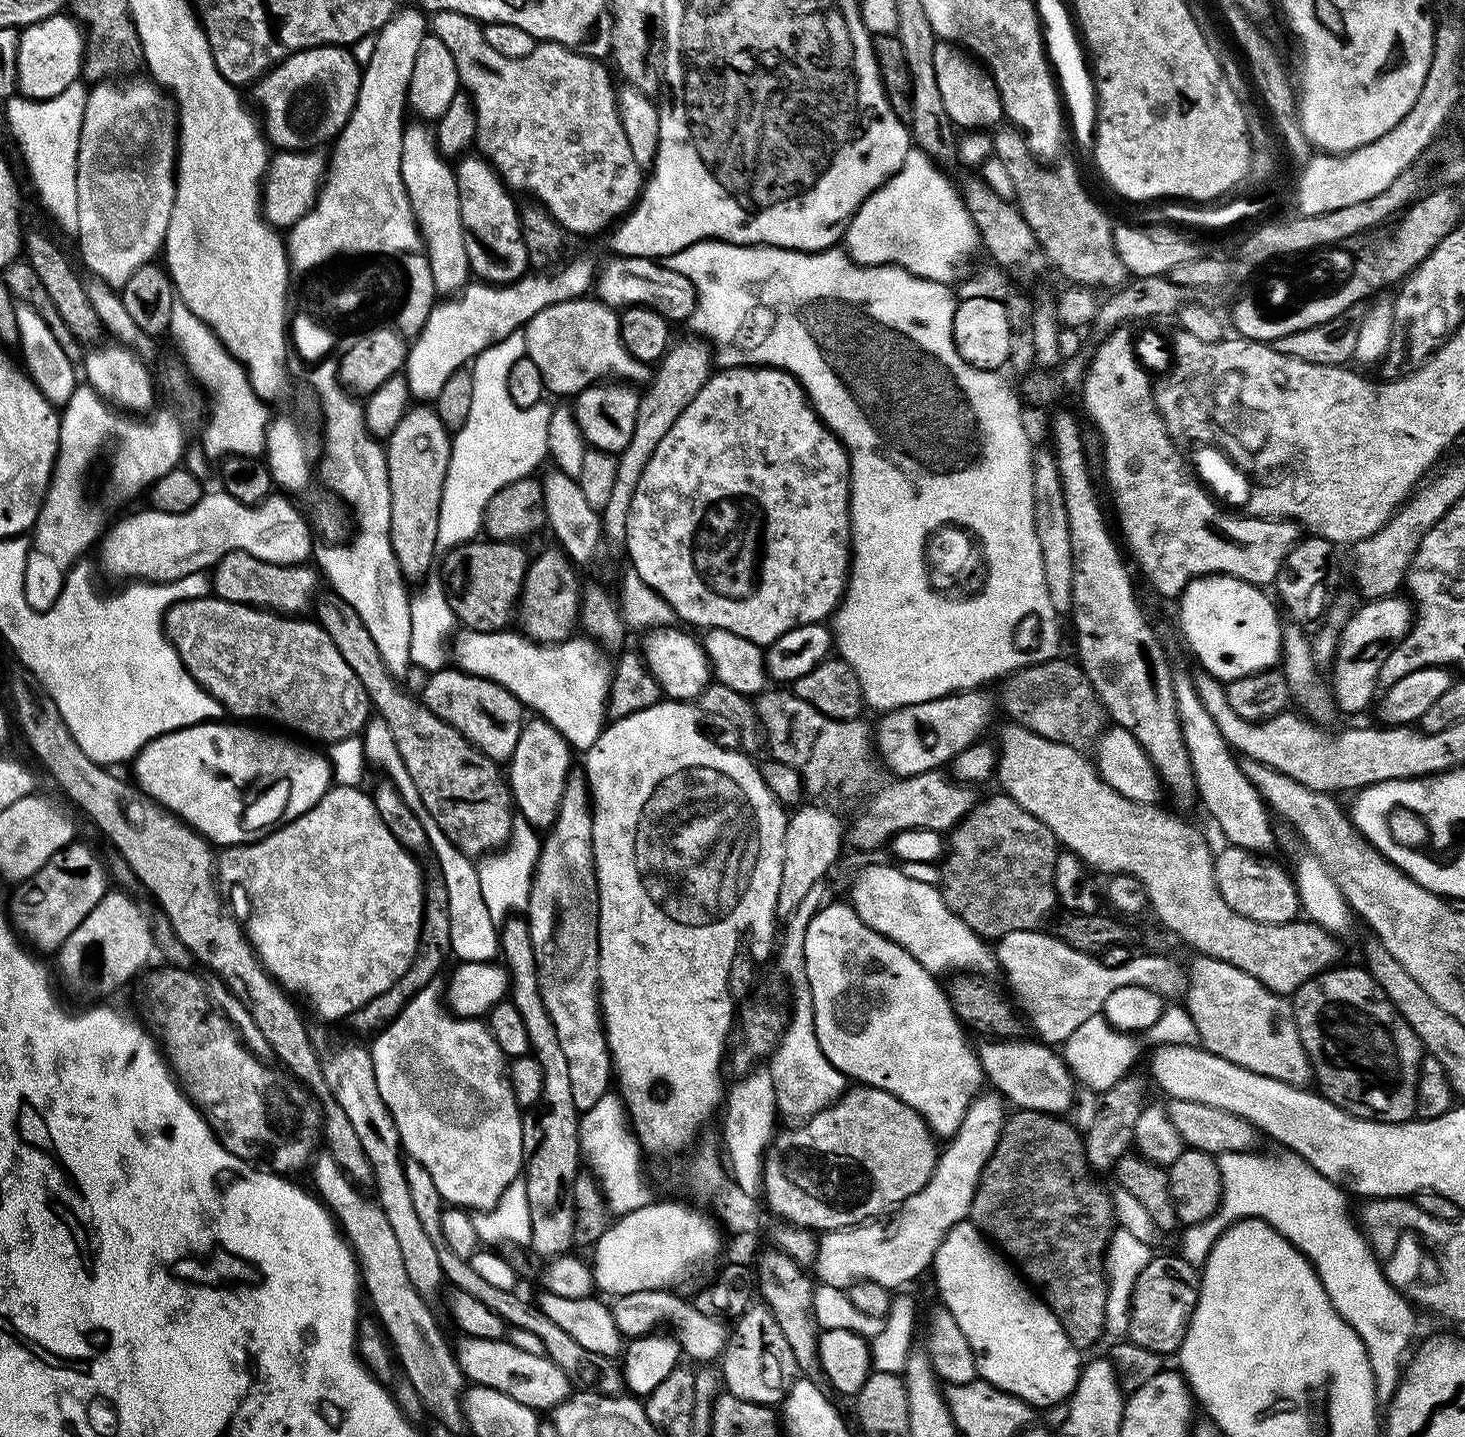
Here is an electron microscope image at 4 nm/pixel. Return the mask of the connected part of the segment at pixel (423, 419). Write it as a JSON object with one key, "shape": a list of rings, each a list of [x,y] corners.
{"shape":[[[424,402],[409,407],[403,418],[394,426],[391,434],[386,437],[386,462],[390,478],[390,542],[394,550],[394,558],[398,560],[405,581],[413,582],[412,580],[420,579],[423,581],[432,559],[434,559],[433,564],[437,559],[438,514],[442,506],[442,490],[446,482],[446,470],[450,466],[451,453],[450,429],[442,422],[442,418],[438,418],[435,407]]]}

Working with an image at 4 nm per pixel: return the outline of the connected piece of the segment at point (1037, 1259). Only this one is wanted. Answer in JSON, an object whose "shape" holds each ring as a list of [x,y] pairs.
{"shape":[[[1025,1108],[1013,1111],[1013,1113],[1013,1116],[1011,1113],[1005,1119],[1004,1128],[1000,1132],[1000,1141],[996,1143],[994,1154],[990,1154],[990,1158],[982,1170],[968,1215],[976,1229],[984,1233],[989,1241],[1015,1265],[1021,1277],[1031,1285],[1036,1295],[1043,1300],[1046,1307],[1054,1314],[1054,1318],[1058,1318],[1062,1330],[1066,1330],[1066,1334],[1070,1338],[1072,1345],[1078,1349],[1087,1350],[1087,1348],[1092,1348],[1099,1342],[1100,1336],[1103,1337],[1105,1335],[1104,1323],[1106,1322],[1108,1274],[1104,1270],[1104,1255],[1108,1252],[1108,1243],[1114,1229],[1117,1227],[1116,1215],[1112,1209],[1112,1197],[1109,1189],[1104,1189],[1096,1181],[1099,1179],[1090,1171],[1088,1159],[1084,1153],[1083,1135],[1079,1131],[1076,1133],[1075,1126],[1067,1124],[1067,1119],[1051,1116],[1045,1112],[1026,1110]]]}

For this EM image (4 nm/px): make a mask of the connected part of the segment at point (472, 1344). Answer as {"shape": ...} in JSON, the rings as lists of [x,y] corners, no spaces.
{"shape":[[[465,1335],[460,1341],[455,1341],[454,1351],[458,1366],[464,1371],[465,1381],[501,1391],[514,1398],[514,1402],[522,1402],[522,1406],[551,1410],[573,1395],[572,1381],[565,1372],[558,1370],[549,1356],[539,1351],[531,1352],[528,1348],[519,1348],[518,1345],[511,1344],[508,1338],[491,1340]]]}

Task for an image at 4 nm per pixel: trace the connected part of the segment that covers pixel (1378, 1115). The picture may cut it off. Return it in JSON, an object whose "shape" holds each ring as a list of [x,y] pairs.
{"shape":[[[1333,966],[1293,992],[1292,1013],[1321,1096],[1351,1116],[1407,1124],[1416,1116],[1420,1039],[1366,967]]]}

